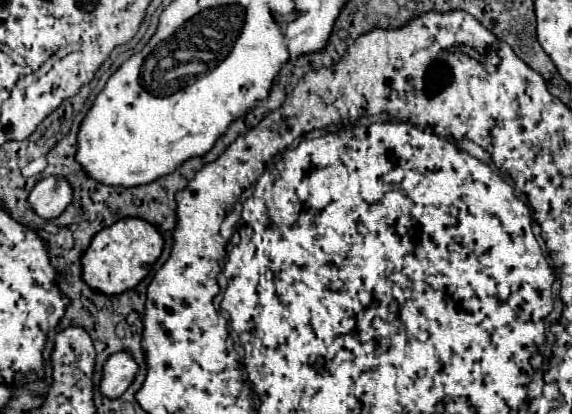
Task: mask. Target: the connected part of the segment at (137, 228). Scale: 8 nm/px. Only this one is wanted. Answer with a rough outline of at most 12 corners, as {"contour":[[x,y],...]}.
{"contour":[[139,218],[103,228],[81,256],[99,294],[135,288],[163,238]]}

